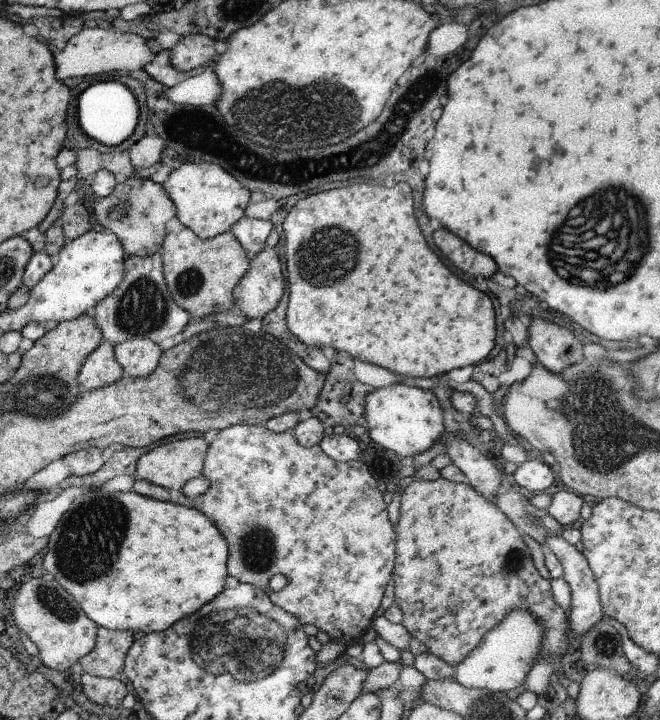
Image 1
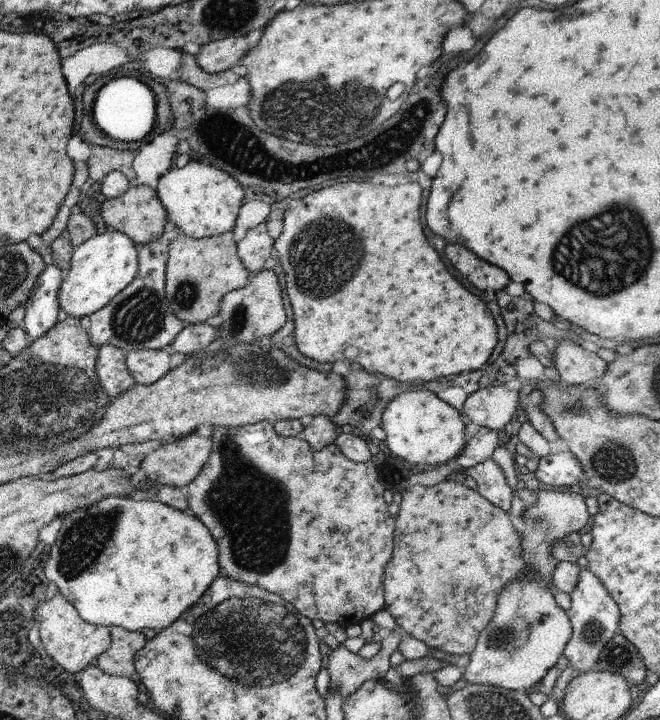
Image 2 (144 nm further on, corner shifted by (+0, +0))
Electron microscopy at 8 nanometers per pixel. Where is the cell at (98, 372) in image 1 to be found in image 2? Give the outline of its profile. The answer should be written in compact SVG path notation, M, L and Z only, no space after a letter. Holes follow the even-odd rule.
M101 346L95 360L95 376L99 390L109 398L117 398L135 384L125 366L125 352L115 346Z

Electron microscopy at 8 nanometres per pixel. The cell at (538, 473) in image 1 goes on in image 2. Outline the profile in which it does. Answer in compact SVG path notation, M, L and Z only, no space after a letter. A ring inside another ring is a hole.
M563 452L563 454L543 456L531 474L539 484L559 490L561 486L563 488L577 486L581 478L581 468L571 454Z

